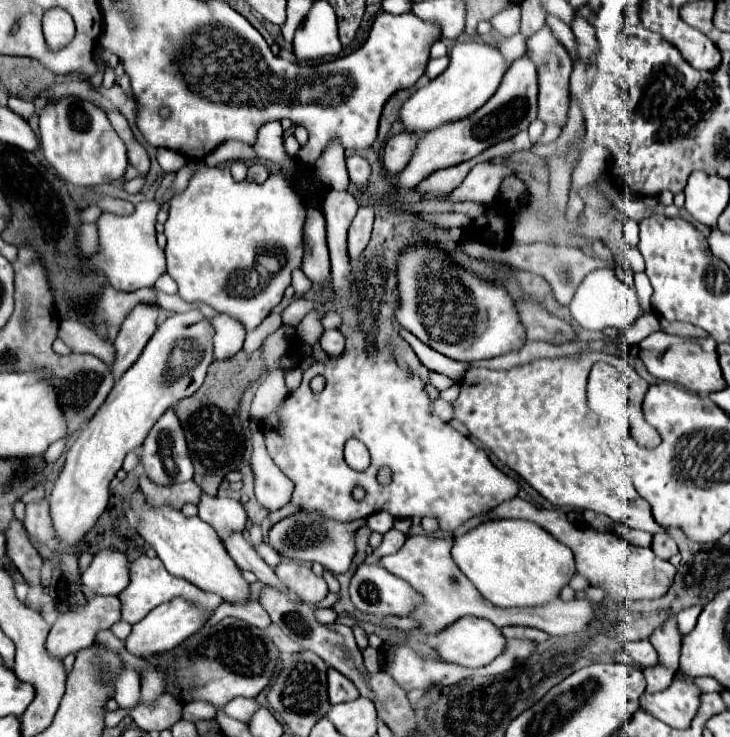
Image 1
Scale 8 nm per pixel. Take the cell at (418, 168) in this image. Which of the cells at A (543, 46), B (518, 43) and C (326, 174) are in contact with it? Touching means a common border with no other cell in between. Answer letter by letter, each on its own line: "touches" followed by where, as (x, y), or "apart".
A: touches (536, 83)
B: touches (516, 58)
C: apart

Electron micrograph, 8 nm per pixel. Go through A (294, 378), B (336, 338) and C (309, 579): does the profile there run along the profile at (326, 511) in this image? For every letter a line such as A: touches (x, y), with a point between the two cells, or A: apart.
A: touches (299, 383)
B: touches (336, 354)
C: apart

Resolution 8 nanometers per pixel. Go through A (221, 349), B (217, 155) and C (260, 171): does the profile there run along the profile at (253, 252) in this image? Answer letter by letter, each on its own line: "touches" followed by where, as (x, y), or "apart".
A: touches (236, 319)
B: touches (213, 165)
C: touches (257, 182)

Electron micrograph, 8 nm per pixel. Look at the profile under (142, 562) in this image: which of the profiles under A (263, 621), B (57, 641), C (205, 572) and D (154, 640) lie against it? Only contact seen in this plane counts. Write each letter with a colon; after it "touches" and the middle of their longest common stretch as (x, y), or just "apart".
A: touches (215, 609)
B: touches (120, 607)
C: touches (188, 580)
D: touches (171, 600)

